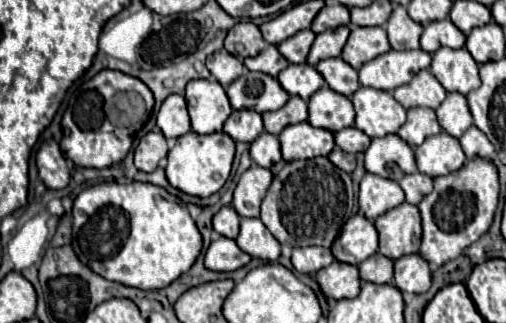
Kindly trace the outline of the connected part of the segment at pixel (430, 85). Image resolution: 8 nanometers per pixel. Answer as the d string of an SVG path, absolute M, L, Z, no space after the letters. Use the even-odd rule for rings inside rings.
M420 70L412 82L396 88L392 92L392 96L408 110L412 106L424 106L424 108L432 108L436 110L442 100L446 98L446 90L442 88L442 84L432 76L430 70Z

